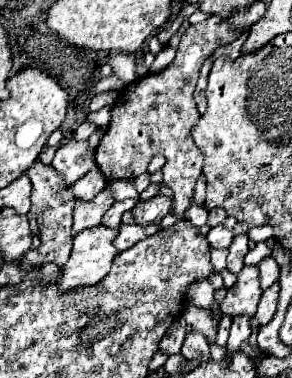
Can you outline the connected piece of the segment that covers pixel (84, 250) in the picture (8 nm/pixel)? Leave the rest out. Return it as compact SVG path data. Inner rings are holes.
M104 225L80 231L74 237L72 253L68 263L62 267L62 277L56 281L60 289L80 289L100 283L118 255L114 239L118 229L108 229Z

